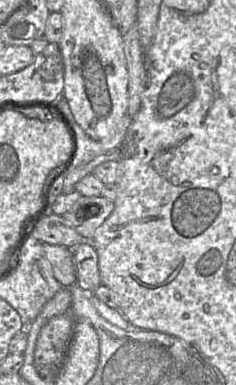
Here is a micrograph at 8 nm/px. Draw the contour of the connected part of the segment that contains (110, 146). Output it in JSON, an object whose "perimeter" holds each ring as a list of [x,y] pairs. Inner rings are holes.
{"perimeter":[[[126,113],[113,136],[101,141],[92,140],[77,123],[71,123],[76,134],[77,150],[71,167],[65,173],[62,194],[75,190],[76,183],[86,175],[92,174],[94,168],[101,163],[119,160],[121,143],[130,122]]]}

